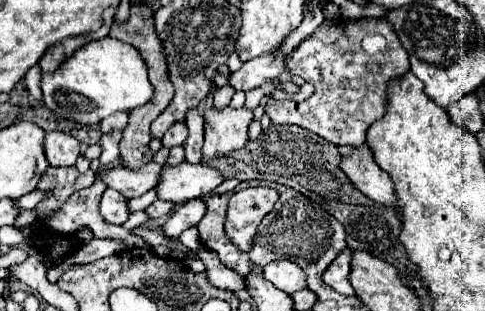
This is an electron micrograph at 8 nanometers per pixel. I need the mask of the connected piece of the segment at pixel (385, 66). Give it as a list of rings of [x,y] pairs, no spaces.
[[[341,19],[339,23],[319,25],[319,29],[315,29],[315,33],[287,59],[287,69],[309,81],[315,87],[315,93],[303,103],[269,99],[265,113],[271,123],[299,125],[335,145],[359,147],[365,143],[367,127],[385,113],[387,81],[409,69],[409,57],[389,21]]]

